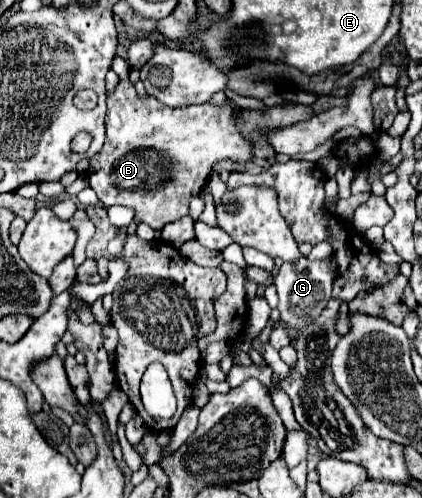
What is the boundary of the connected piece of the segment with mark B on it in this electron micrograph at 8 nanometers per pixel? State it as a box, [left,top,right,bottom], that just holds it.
[88,57,250,231]

